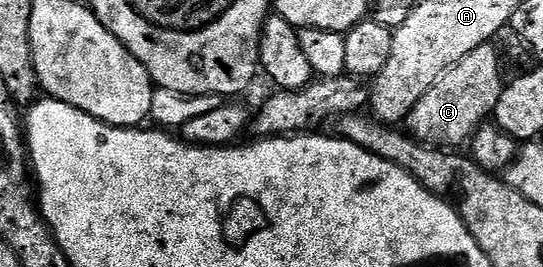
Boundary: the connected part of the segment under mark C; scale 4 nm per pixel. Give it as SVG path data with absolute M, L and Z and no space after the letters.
M494 42L483 43L477 49L473 49L473 53L465 53L465 57L461 57L461 61L457 61L457 65L448 69L431 86L429 93L425 93L425 97L421 97L421 101L417 101L417 105L411 110L405 123L406 126L411 126L409 128L410 134L418 139L420 143L424 145L442 145L447 149L458 148L458 143L466 144L474 135L475 130L494 112L505 86L503 63L499 60L499 51L495 46Z

